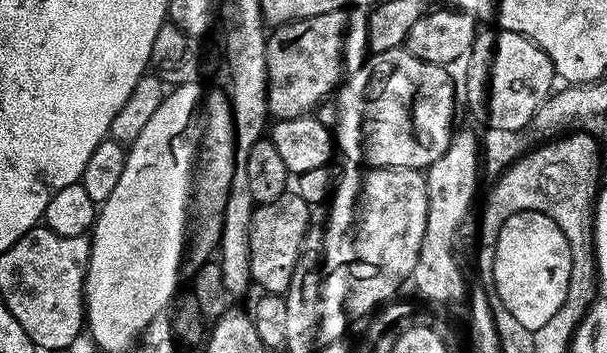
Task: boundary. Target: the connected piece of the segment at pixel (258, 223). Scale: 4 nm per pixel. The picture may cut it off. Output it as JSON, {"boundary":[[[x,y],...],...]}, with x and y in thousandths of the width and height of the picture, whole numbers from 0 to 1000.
{"boundary":[[[473,538],[455,572],[420,586],[414,606],[414,652],[409,674],[414,703],[414,788],[433,830],[468,833],[478,816],[488,742],[506,688],[504,654],[511,646],[512,581],[491,555],[489,541]]]}

